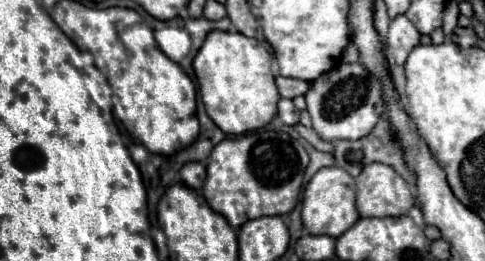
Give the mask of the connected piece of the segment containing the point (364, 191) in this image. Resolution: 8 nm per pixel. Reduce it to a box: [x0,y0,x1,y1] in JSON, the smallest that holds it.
[356,164,414,218]

